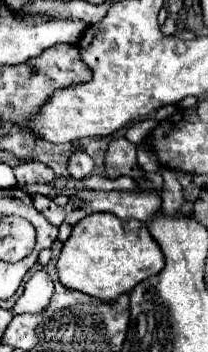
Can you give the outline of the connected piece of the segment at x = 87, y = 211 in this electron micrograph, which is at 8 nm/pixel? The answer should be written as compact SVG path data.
M81 189L77 191L75 195L67 197L67 195L57 195L55 201L51 197L45 197L45 195L33 195L33 201L35 201L35 207L47 217L51 219L53 225L61 225L61 223L67 223L67 225L75 225L79 223L83 217L91 215L91 213L99 213L99 211L109 211L113 215L117 215L119 219L139 219L139 221L149 221L155 211L159 211L161 207L161 195L159 193L129 193L129 191L91 191L91 189Z

